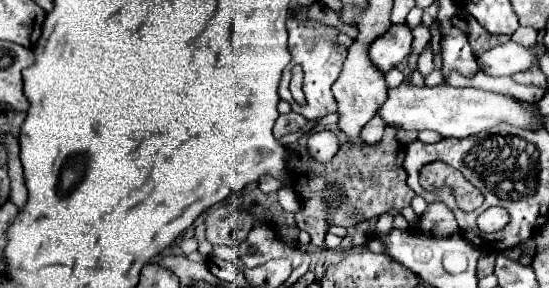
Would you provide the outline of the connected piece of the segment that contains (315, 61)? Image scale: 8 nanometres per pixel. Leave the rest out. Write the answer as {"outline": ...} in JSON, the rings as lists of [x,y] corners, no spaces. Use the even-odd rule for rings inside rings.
{"outline":[[[289,18],[287,20],[287,30],[289,30],[289,52],[293,56],[293,60],[287,64],[285,72],[283,72],[283,82],[281,82],[281,90],[279,96],[283,100],[287,100],[291,104],[291,110],[305,116],[307,120],[317,120],[323,118],[331,112],[335,112],[335,98],[331,92],[331,86],[335,84],[335,80],[339,78],[341,70],[343,70],[343,62],[347,58],[347,50],[353,44],[353,40],[349,36],[345,36],[343,32],[339,32],[333,26],[327,26],[323,22],[299,22]],[[295,64],[301,64],[304,72],[303,92],[307,98],[305,106],[299,106],[291,94],[289,94],[289,80],[291,80],[291,70]]]}

